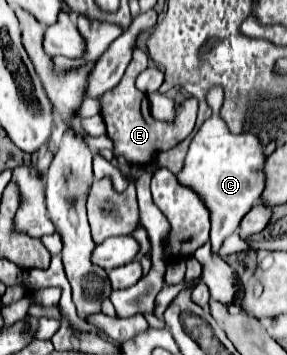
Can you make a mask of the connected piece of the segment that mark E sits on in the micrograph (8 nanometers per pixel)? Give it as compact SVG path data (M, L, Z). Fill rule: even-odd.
M135 49L133 51L133 61L129 63L129 67L127 67L125 75L121 77L121 81L109 93L105 93L101 97L101 115L103 115L103 121L107 125L107 135L115 143L115 151L113 153L125 157L129 163L135 163L135 165L145 165L159 151L167 151L167 149L175 147L179 141L183 141L193 131L195 119L197 119L197 109L199 109L197 99L189 97L185 103L181 103L181 113L177 115L173 125L155 121L151 117L151 113L149 113L147 95L135 87L137 75L143 69L147 69L147 65L149 65L149 57L141 49Z

